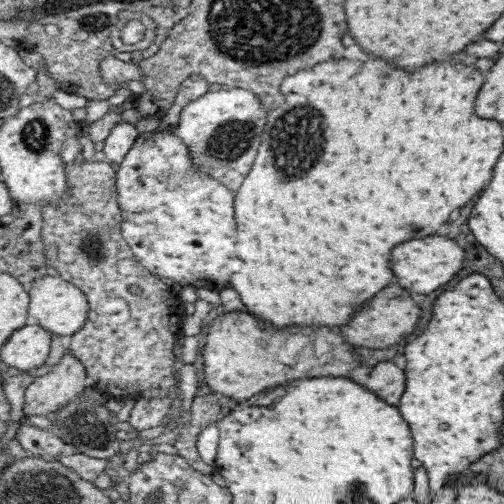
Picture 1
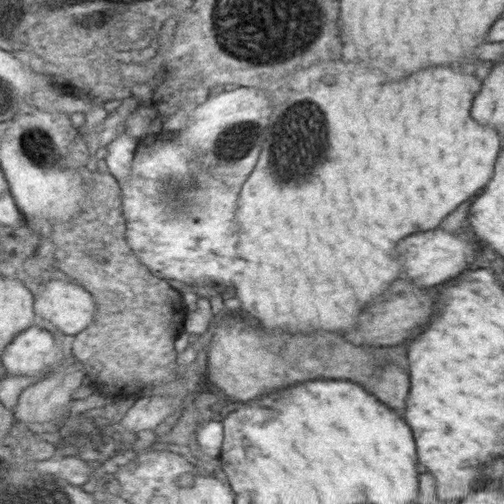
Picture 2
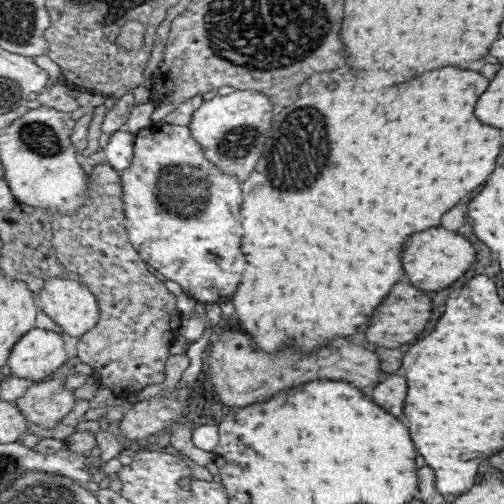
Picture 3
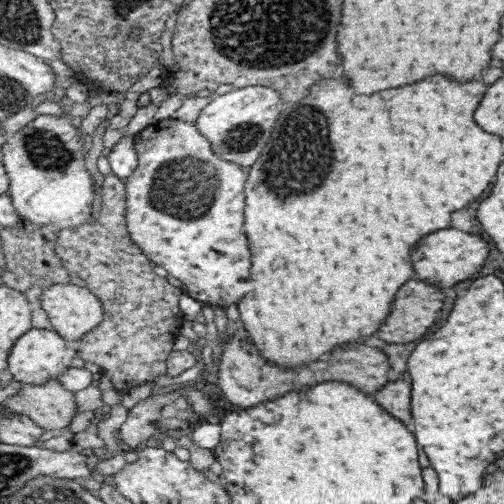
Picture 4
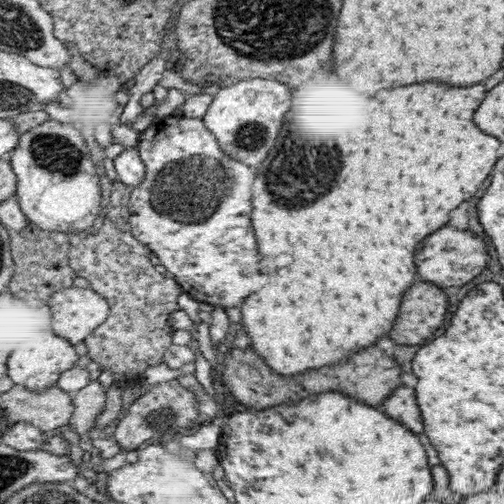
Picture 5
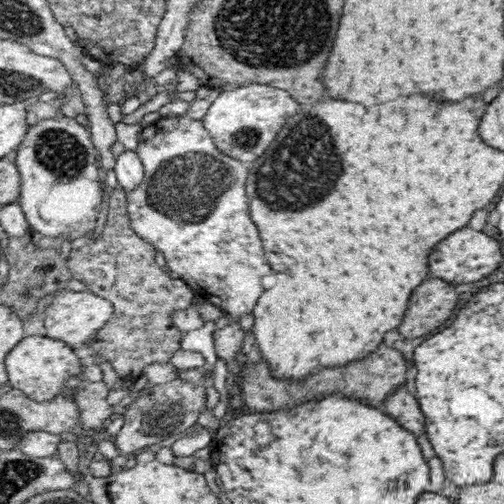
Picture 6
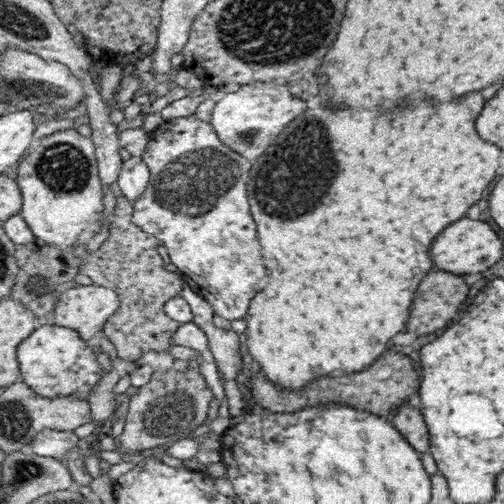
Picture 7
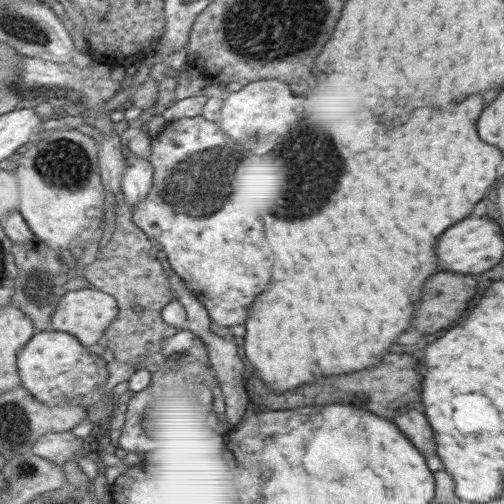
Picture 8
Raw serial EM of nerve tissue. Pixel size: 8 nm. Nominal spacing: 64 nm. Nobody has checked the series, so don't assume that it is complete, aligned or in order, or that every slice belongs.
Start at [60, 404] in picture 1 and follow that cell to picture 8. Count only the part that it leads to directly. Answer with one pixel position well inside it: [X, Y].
[15, 422]

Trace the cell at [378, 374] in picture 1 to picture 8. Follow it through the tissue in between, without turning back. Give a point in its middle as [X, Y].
[419, 430]

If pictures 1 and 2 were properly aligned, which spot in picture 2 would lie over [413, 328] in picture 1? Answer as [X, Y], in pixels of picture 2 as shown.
[415, 324]

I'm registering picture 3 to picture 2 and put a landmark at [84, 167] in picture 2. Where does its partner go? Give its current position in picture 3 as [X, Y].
[80, 152]

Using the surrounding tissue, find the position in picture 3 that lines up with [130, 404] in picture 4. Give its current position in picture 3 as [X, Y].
[129, 405]

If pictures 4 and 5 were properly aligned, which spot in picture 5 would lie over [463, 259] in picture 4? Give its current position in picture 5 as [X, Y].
[458, 263]

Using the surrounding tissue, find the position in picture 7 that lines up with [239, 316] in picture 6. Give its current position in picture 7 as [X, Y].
[230, 317]

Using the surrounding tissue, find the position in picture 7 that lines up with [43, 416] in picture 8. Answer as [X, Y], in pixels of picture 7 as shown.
[47, 415]

